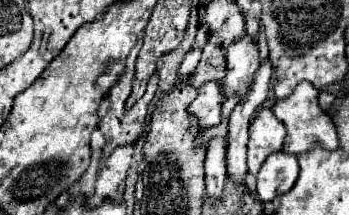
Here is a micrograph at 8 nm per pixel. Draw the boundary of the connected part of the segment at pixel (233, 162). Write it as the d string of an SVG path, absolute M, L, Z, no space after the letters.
M270 61L262 63L260 69L254 75L254 85L248 91L248 95L240 101L240 105L234 107L228 123L228 147L226 147L226 167L228 167L228 179L234 185L246 183L246 145L248 145L248 125L254 115L254 111L266 101L268 85L270 85L272 65Z

